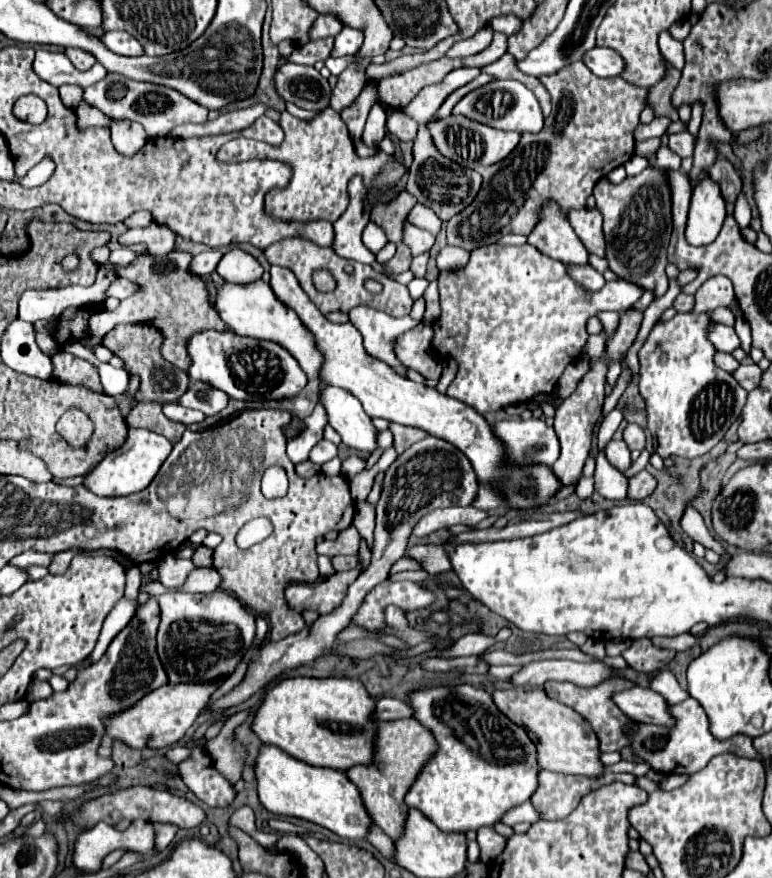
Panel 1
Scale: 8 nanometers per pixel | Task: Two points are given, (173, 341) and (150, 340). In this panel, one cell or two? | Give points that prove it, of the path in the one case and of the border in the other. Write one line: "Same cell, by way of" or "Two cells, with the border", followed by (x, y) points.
Two cells, with the border (134, 324), (147, 324), (156, 328), (163, 338), (162, 356), (171, 365), (187, 371)

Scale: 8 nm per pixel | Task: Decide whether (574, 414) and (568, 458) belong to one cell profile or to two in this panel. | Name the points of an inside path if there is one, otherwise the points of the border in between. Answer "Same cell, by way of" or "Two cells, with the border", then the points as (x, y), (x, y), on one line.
Same cell, by way of (572, 436)

